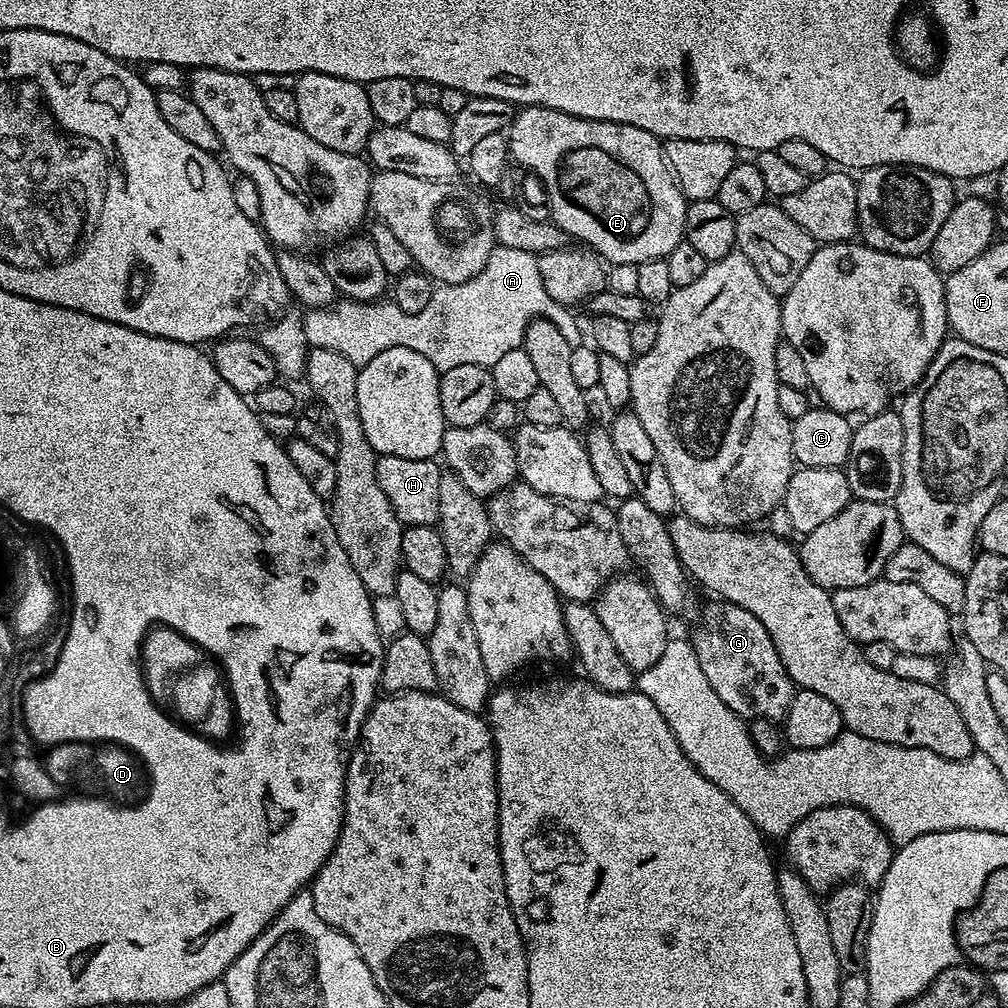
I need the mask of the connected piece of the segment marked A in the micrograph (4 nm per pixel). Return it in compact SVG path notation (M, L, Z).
M493 247L484 269L477 276L461 284L440 284L433 291L430 303L422 314L406 314L408 318L408 340L404 340L403 348L422 354L440 372L450 370L459 364L483 364L490 366L506 354L506 350L523 345L526 326L537 318L553 320L562 330L562 338L573 346L579 345L580 328L571 316L569 309L563 304L554 302L546 294L542 286L542 278L538 278L538 262L533 253L513 248Z

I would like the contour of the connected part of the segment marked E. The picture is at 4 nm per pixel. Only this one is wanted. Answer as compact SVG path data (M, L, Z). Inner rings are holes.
M524 106L513 115L511 124L506 129L508 150L513 161L516 160L524 168L529 168L541 180L543 191L546 193L546 204L552 213L551 219L560 229L568 233L573 241L587 246L597 256L603 258L609 265L634 264L638 265L647 260L662 260L668 257L670 250L678 246L684 239L684 219L688 213L689 201L680 193L676 179L672 176L668 164L664 160L664 149L661 137L650 134L638 126L619 124L613 120L587 120L581 116L572 116L569 112L560 112L556 108L542 108L539 106Z

